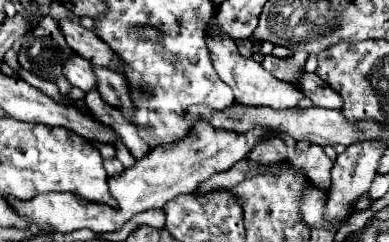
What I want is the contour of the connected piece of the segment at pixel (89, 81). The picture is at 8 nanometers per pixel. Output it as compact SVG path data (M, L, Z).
M73 54L65 60L63 74L65 74L65 78L69 80L71 86L79 86L83 92L89 92L89 90L97 88L97 80L95 80L95 74L91 70L89 60L85 60L77 54Z

